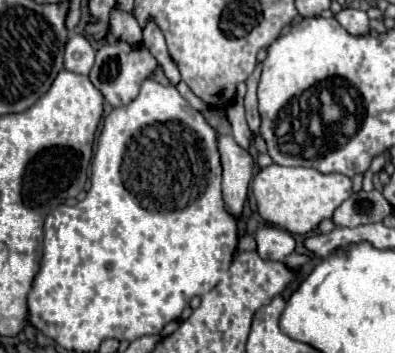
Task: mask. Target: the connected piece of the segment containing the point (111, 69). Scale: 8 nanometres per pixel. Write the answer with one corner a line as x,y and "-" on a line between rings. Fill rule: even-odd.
115,42
115,44
105,44
103,48
97,50
95,66
89,72
89,78
95,88
99,88
105,96
105,100
119,108
127,106
127,102
133,102
139,96
139,86
143,80
151,78
155,68
157,68
155,56
149,52
145,44
129,44
129,42

